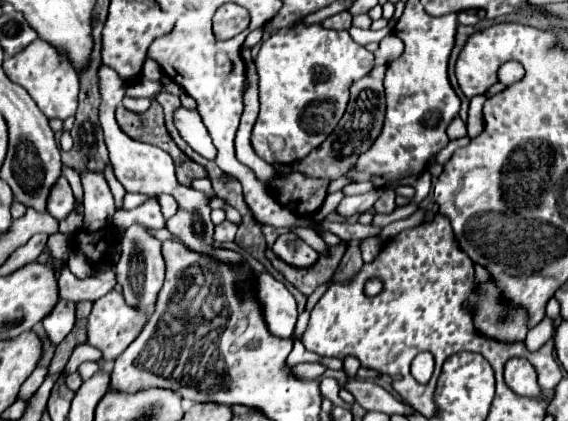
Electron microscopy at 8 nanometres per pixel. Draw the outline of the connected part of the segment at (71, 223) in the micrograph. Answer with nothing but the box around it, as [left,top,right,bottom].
[60,201,82,237]

